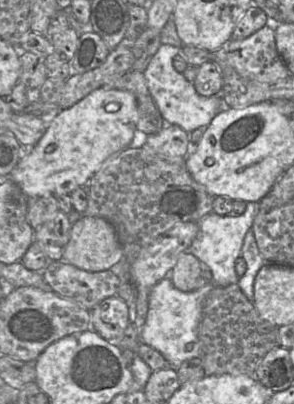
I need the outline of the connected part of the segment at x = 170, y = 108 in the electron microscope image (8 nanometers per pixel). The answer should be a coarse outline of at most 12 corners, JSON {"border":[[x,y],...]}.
{"border":[[161,44],[144,71],[166,124],[207,128],[225,106],[175,70]]}

